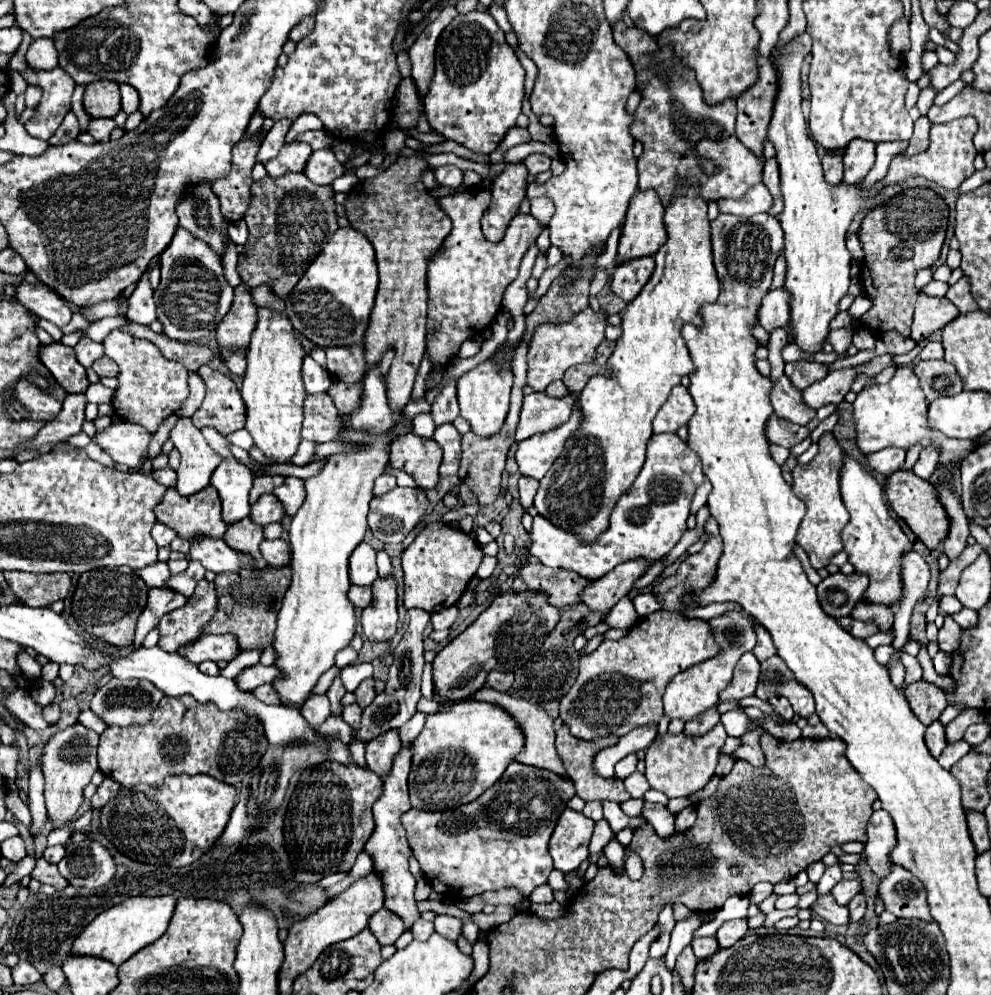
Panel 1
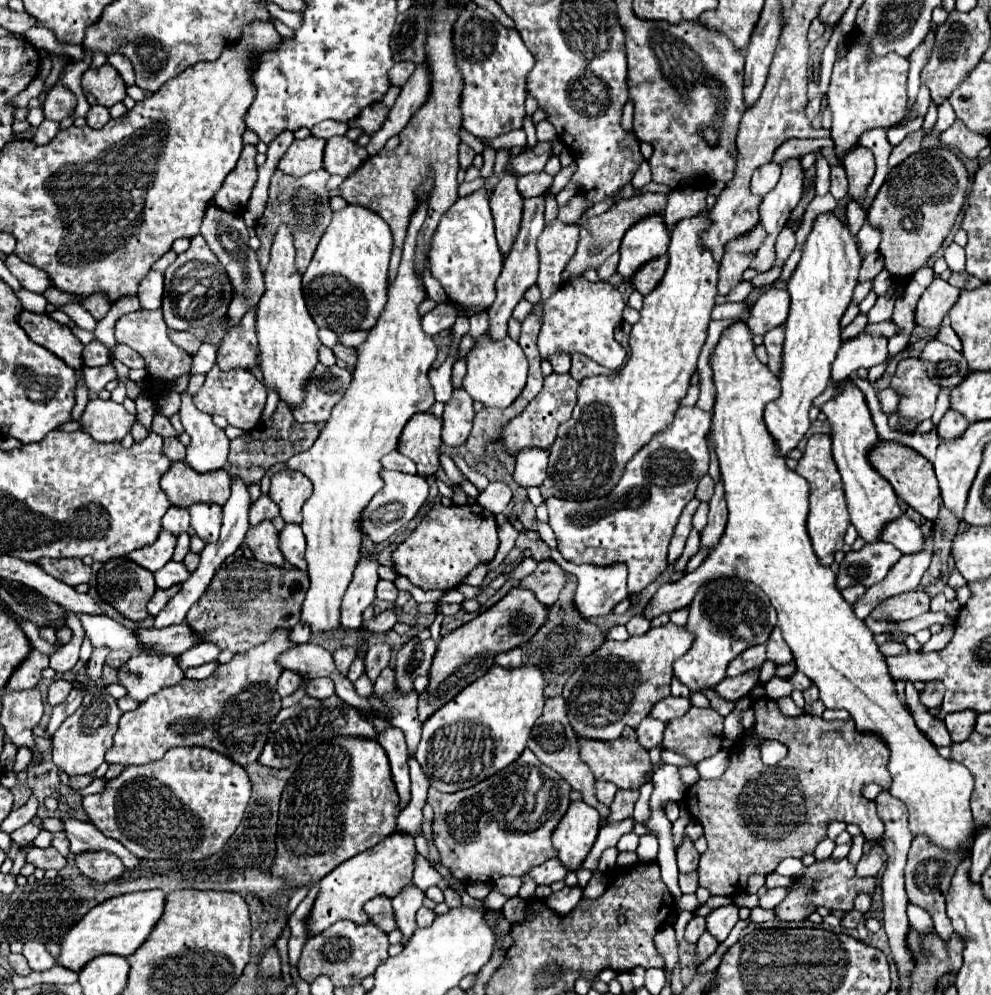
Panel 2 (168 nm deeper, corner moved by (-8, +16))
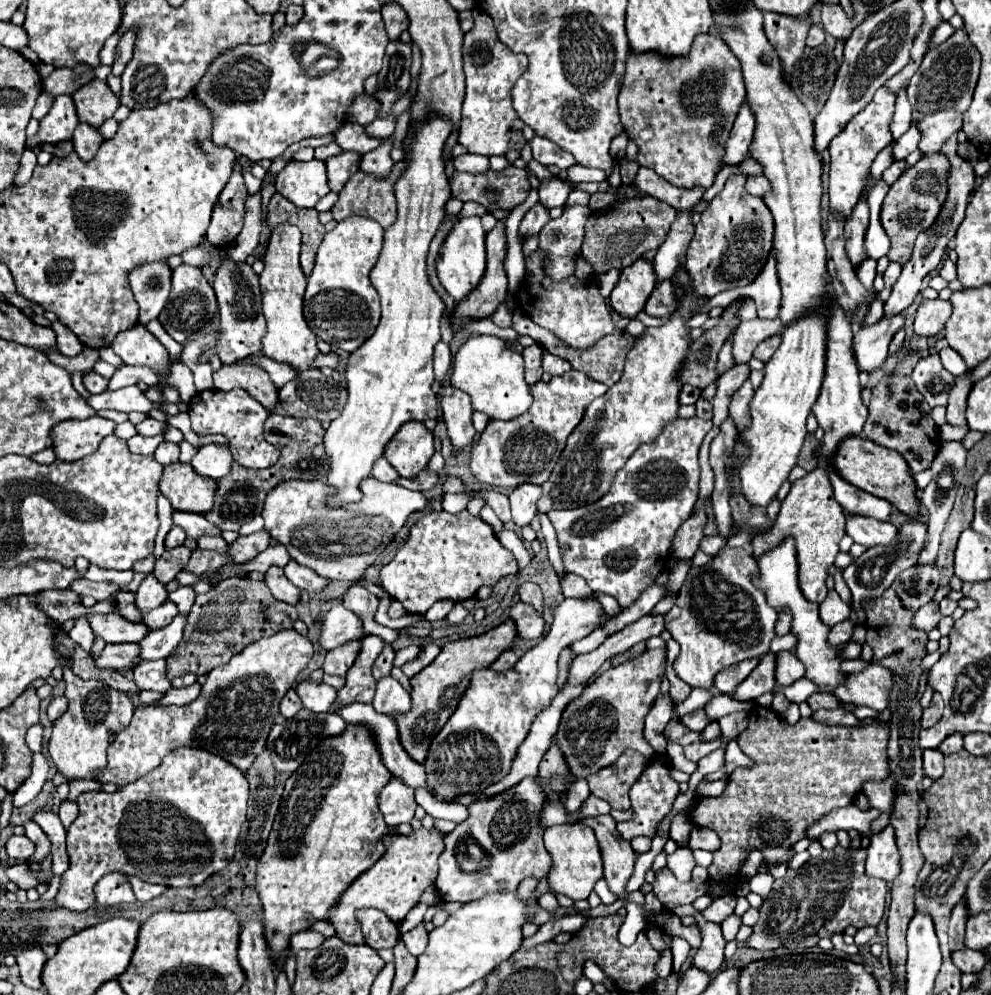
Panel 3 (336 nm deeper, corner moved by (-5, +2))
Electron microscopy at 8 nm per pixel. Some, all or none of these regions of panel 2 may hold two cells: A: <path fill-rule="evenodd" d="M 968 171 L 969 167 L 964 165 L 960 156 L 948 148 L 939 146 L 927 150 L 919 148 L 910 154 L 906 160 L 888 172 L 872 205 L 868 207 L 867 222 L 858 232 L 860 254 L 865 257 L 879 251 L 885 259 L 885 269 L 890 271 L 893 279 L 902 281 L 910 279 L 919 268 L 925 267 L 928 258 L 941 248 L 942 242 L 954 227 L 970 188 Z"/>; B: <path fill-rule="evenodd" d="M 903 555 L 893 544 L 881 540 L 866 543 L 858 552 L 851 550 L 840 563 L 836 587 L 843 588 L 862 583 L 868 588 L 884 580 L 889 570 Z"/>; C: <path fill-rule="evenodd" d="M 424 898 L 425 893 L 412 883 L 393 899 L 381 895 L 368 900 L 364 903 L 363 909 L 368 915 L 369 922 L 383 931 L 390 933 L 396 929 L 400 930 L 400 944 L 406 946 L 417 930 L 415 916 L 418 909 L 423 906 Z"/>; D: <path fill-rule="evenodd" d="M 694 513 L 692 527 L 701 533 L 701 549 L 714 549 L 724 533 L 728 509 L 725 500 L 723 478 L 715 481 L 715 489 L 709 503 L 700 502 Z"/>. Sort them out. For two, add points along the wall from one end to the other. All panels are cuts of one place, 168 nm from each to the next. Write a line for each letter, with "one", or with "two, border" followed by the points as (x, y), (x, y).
A: two, border (867, 221), (877, 225), (880, 229), (879, 250)
B: one
C: two, border (391, 899), (393, 914), (397, 928)
D: two, border (709, 503), (707, 521), (701, 532)

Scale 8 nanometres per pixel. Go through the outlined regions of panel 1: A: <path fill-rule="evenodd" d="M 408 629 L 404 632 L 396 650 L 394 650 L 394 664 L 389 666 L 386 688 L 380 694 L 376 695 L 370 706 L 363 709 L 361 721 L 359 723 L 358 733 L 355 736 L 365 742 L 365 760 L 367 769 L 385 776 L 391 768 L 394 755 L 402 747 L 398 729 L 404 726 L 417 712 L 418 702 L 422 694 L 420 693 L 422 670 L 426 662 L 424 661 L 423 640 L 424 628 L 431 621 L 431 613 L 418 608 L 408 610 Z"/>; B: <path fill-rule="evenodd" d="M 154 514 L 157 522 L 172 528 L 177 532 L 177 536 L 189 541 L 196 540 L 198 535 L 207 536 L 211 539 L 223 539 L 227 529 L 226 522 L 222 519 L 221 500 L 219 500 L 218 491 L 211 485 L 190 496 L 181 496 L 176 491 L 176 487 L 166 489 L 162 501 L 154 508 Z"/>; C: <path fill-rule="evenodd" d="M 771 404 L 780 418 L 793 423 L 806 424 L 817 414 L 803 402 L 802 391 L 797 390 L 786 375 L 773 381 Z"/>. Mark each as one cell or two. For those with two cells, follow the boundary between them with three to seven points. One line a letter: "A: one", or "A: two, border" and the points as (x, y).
A: two, border (397, 729), (392, 728), (383, 731), (365, 742)
B: one
C: one

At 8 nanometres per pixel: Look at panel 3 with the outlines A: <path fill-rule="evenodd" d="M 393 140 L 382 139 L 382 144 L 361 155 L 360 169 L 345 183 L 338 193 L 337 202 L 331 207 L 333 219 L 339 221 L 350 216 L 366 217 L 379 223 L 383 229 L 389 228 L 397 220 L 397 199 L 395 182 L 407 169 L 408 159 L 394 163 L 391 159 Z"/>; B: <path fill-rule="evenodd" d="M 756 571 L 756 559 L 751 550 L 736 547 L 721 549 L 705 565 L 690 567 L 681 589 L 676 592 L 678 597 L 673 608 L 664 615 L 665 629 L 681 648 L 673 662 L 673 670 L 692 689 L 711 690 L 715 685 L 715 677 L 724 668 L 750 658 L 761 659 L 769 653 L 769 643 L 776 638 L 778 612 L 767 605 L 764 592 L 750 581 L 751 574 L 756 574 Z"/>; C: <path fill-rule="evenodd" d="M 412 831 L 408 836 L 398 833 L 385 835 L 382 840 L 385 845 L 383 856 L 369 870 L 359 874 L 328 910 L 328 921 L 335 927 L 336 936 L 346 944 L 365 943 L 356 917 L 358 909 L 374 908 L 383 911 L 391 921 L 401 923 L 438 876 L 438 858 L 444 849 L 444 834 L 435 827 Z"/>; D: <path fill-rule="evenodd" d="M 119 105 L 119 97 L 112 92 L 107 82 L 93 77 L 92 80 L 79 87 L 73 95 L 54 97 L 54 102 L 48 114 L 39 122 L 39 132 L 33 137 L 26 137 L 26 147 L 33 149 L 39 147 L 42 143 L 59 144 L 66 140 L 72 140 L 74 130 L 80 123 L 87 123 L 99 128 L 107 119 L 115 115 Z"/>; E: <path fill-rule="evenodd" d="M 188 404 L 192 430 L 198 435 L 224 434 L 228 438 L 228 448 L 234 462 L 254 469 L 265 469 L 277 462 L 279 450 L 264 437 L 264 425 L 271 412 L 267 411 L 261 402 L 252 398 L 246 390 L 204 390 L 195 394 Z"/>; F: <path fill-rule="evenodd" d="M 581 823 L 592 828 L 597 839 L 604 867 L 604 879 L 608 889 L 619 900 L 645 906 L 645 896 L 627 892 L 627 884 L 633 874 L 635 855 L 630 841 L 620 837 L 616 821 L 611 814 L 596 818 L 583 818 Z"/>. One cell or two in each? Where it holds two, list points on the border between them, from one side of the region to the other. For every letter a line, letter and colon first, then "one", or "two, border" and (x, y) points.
A: two, border (393, 162), (388, 173), (381, 176), (360, 170)
B: one
C: one
D: two, border (72, 95), (76, 116), (80, 122)
E: one
F: one

